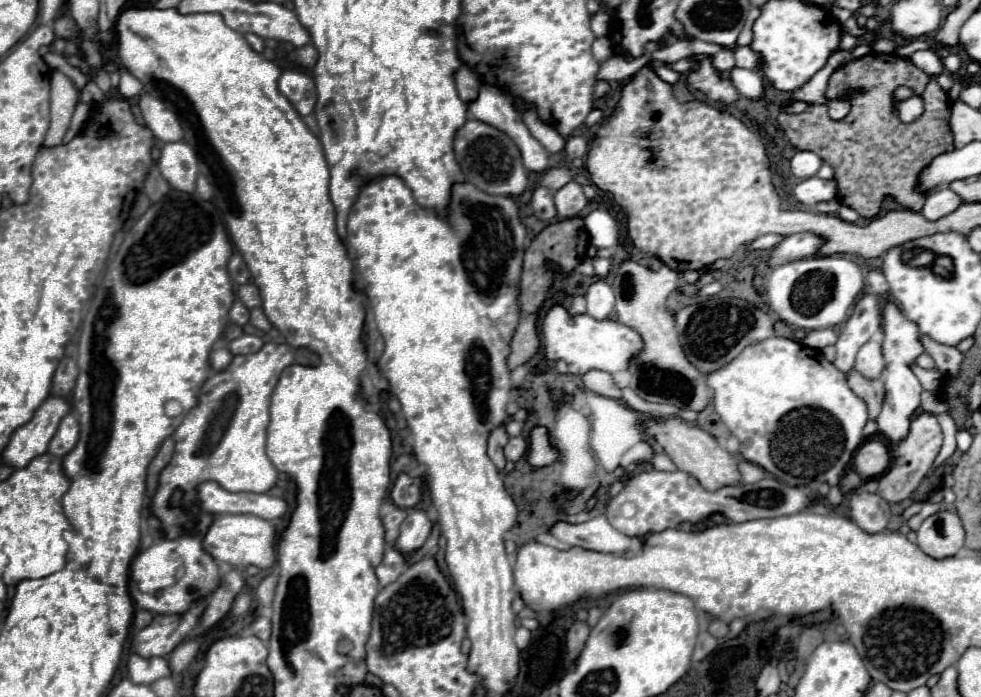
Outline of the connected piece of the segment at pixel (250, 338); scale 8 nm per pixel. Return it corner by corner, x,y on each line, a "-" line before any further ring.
243,334
237,340
231,340
227,344
227,348
231,350
231,354
255,354
255,352
259,352
263,348
263,344
265,342
259,336
255,336
255,334

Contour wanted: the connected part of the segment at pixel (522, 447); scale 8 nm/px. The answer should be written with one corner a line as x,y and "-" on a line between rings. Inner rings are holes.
523,436
509,438
509,442
505,446
505,458
511,460
511,462
517,462
527,454
527,448
529,448
529,444
527,444
527,440

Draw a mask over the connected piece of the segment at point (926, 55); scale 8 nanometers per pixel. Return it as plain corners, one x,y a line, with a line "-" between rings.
931,50
915,52
915,54
911,56
911,62
913,62
915,66
919,66
919,68
921,68
925,74
929,74
929,76
939,76
939,74
943,74
941,58
939,58
935,52
931,52

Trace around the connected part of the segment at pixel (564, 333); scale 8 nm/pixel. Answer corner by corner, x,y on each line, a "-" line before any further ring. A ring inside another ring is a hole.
555,306
547,312
543,326
543,346
547,360
565,360
569,366
569,374
583,376
589,370
603,370
609,374
623,372
629,368
631,358
639,356
643,350
643,342
635,330
623,326
615,320
595,320
587,314
569,316
563,306

